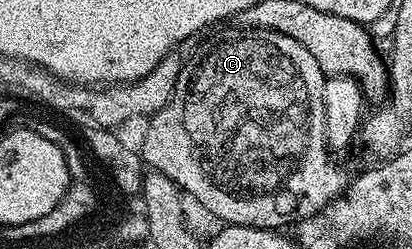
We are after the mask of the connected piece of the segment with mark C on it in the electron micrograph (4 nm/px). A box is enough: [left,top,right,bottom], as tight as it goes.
[140,28,348,231]

